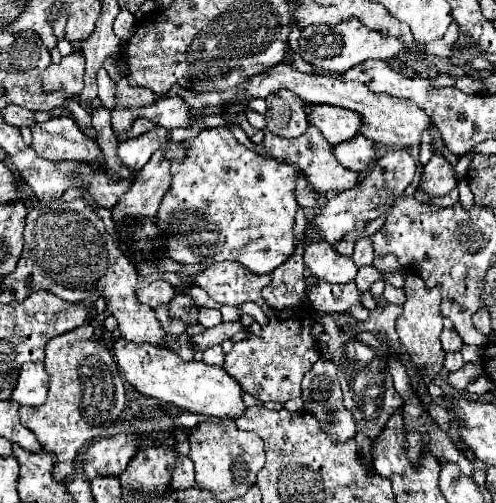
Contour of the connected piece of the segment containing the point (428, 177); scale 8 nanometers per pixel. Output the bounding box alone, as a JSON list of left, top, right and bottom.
[420,154,456,196]

